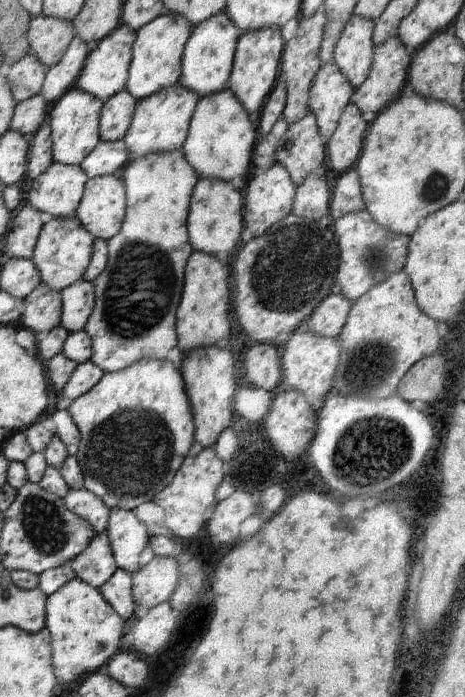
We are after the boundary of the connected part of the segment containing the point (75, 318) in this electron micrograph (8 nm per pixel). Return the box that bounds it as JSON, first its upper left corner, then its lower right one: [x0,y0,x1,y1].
[61,278,96,333]

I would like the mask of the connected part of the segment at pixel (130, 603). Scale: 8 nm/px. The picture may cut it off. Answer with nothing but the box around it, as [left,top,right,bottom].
[100,568,135,620]

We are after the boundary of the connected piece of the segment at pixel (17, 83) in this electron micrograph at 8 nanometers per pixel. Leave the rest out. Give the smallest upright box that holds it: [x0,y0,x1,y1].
[6,53,48,104]

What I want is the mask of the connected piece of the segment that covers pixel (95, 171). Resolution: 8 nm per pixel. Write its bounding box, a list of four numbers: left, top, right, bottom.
[82,139,131,179]

